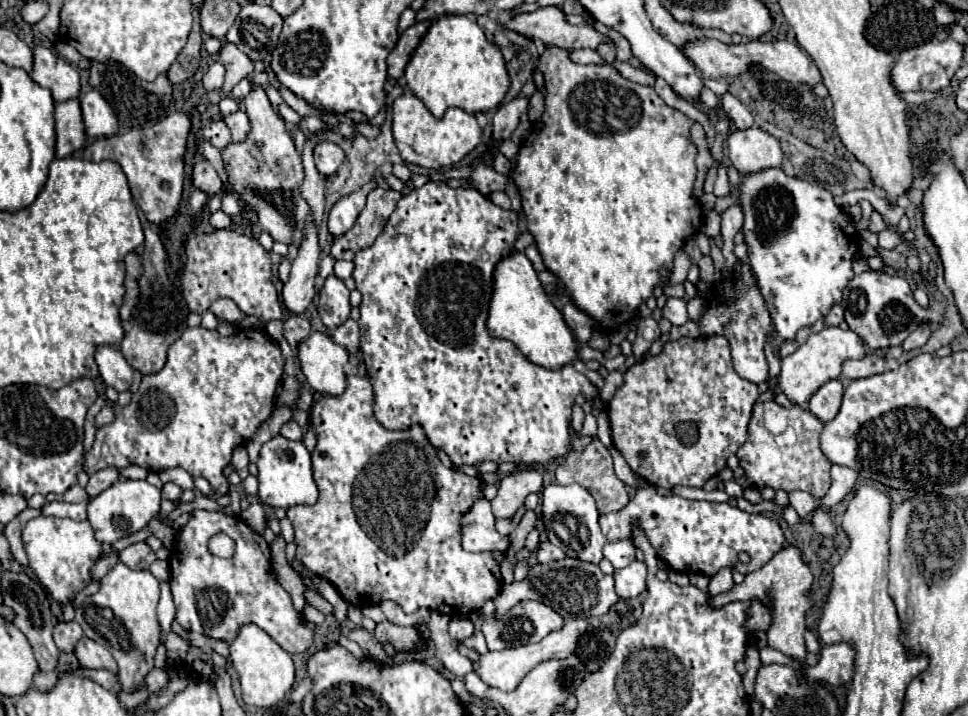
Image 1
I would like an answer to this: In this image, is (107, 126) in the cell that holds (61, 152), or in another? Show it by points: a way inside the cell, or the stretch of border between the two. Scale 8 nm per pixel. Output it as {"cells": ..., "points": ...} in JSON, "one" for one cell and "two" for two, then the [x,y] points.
{"cells":"two","points":[[78,99],[82,110],[83,122],[85,123],[85,130],[89,140]]}

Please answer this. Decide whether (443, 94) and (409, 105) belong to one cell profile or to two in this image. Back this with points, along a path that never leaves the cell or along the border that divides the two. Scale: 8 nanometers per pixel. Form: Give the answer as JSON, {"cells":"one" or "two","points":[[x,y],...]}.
{"cells":"two","points":[[411,93],[427,106],[429,112],[435,118],[443,119],[447,110],[451,108],[460,108],[469,114],[475,115]]}

